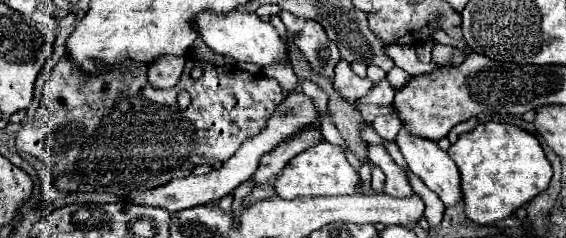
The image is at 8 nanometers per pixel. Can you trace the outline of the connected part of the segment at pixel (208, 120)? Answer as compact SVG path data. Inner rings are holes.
M66 56L52 68L50 72L50 78L44 86L44 94L42 94L42 100L40 100L40 108L36 112L36 116L26 122L18 134L16 134L16 148L18 152L24 152L24 154L30 154L32 158L40 160L54 176L56 180L56 188L62 192L114 192L114 194L128 194L128 192L134 192L134 190L152 190L152 188L158 188L158 186L164 186L166 182L174 180L174 178L186 178L192 174L194 166L198 164L216 164L216 162L224 162L228 160L236 148L240 148L240 144L248 138L252 138L256 132L260 132L260 128L264 128L268 116L274 112L274 108L280 104L280 100L284 100L284 92L278 84L278 80L274 78L268 78L264 74L250 74L246 70L240 70L236 66L214 66L214 64L206 64L206 62L198 62L198 60L188 60L186 62L186 68L184 68L184 76L182 76L182 82L172 88L172 90L154 90L148 80L146 80L146 66L144 64L132 64L132 62L124 62L124 64L116 64L112 68L100 68L100 76L84 76L76 64L72 64L70 60L66 60ZM194 66L200 66L202 68L202 76L198 80L194 80L190 76L192 68ZM180 90L186 90L192 98L192 104L186 108L186 110L180 110L178 108L178 102L176 102L176 94Z

